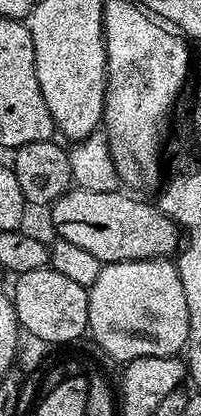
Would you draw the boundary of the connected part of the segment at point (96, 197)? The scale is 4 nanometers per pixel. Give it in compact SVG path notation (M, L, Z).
M82 189L67 191L49 207L54 234L93 253L93 257L102 264L174 256L181 247L179 224L163 214L158 206L138 203L133 196L122 195L121 192L119 189L105 193Z

